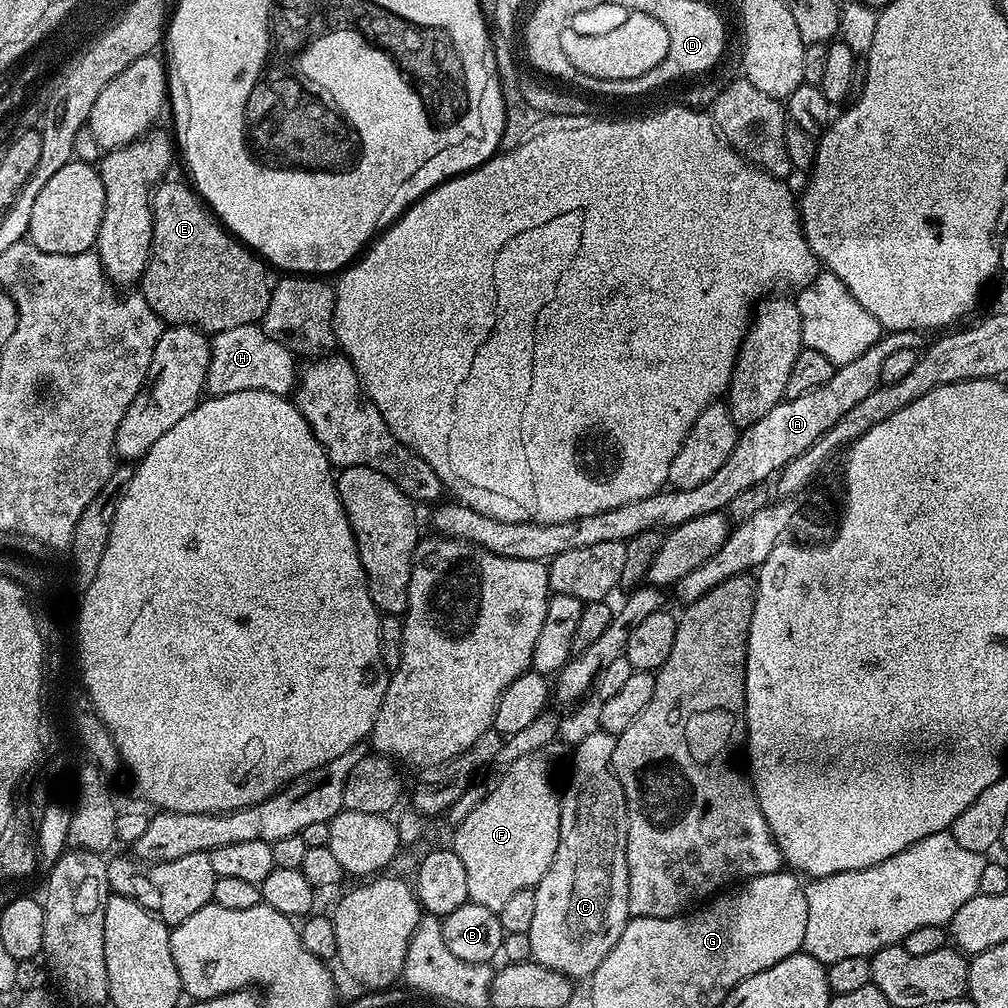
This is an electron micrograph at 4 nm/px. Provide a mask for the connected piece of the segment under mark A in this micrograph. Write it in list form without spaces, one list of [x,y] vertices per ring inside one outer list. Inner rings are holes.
[[[902,330],[901,332],[885,331],[874,346],[870,346],[864,354],[859,354],[852,362],[837,367],[834,378],[823,386],[814,386],[806,394],[793,400],[782,399],[768,414],[764,414],[758,422],[743,429],[736,437],[734,450],[730,450],[730,458],[718,466],[714,478],[706,478],[702,486],[693,488],[677,488],[661,490],[652,496],[647,496],[634,502],[626,502],[626,506],[614,506],[614,510],[602,510],[598,514],[590,514],[586,518],[578,518],[570,522],[554,522],[553,524],[535,524],[534,522],[502,522],[498,518],[490,518],[486,514],[478,514],[470,506],[459,502],[444,504],[440,502],[431,509],[433,533],[448,536],[452,540],[461,540],[486,548],[504,558],[522,558],[526,562],[549,562],[568,550],[581,549],[584,546],[597,545],[600,542],[620,542],[631,536],[653,530],[671,530],[682,522],[690,522],[690,518],[698,518],[702,514],[724,512],[728,503],[742,490],[748,490],[761,485],[785,468],[790,461],[798,458],[842,414],[846,414],[862,398],[868,397],[875,388],[879,388],[882,365],[890,354],[898,350],[923,349],[926,344],[924,332],[918,330]]]

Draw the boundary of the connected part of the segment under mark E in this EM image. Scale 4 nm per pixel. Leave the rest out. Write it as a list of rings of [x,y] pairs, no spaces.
[[[168,178],[157,184],[153,191],[152,249],[148,251],[144,275],[138,281],[139,291],[146,298],[150,310],[154,310],[160,321],[168,326],[190,326],[205,334],[215,334],[234,330],[234,326],[263,321],[272,293],[265,261],[220,223],[215,212],[200,199],[195,187],[185,184]]]

